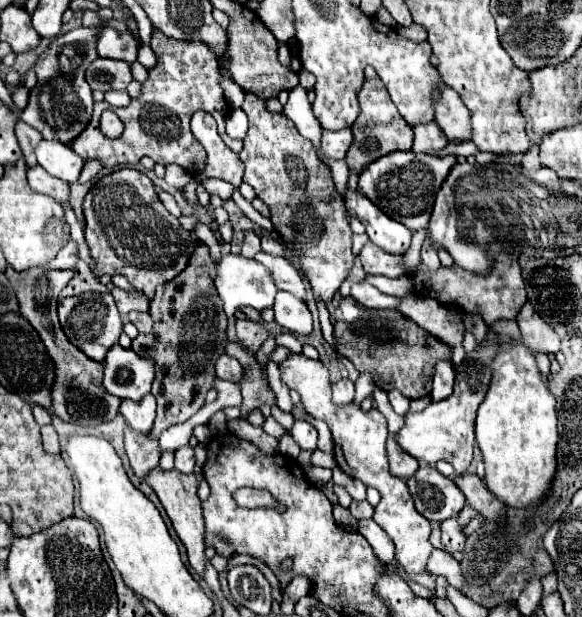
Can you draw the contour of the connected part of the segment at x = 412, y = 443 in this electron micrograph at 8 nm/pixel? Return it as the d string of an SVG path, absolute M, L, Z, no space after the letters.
M488 330L486 342L470 352L462 366L456 368L456 382L454 382L454 394L442 402L432 402L424 412L408 412L406 414L406 424L398 432L396 440L398 444L412 454L420 462L434 464L436 460L446 460L454 466L456 476L464 474L472 462L472 452L474 452L474 420L476 420L476 410L482 404L488 386L490 386L490 360L494 358L494 352L498 352L498 340L496 332Z

